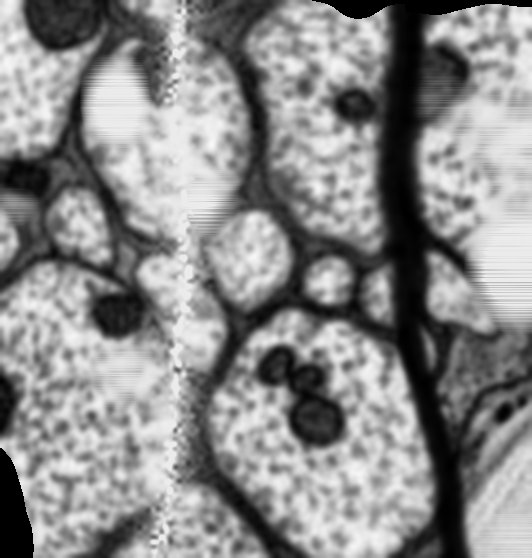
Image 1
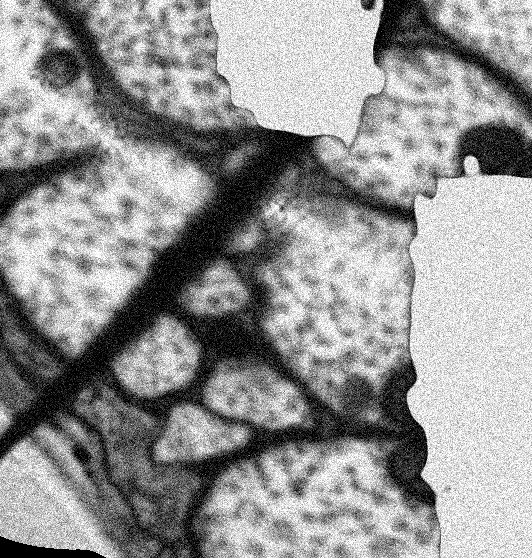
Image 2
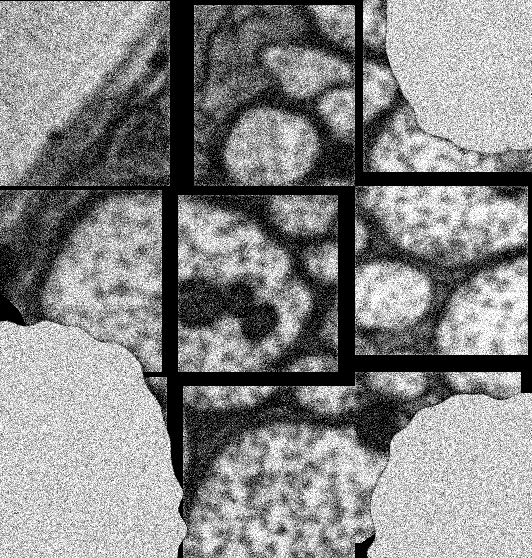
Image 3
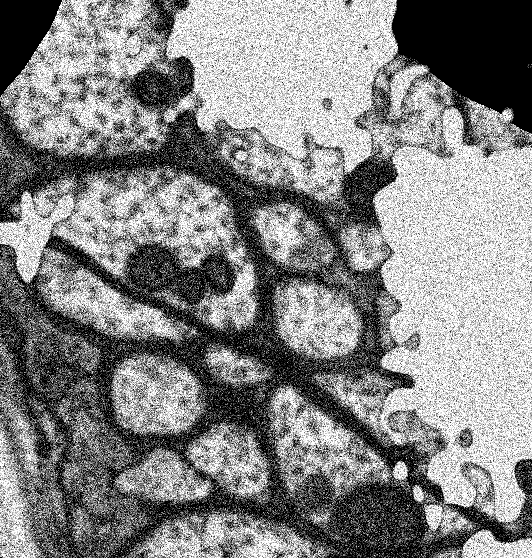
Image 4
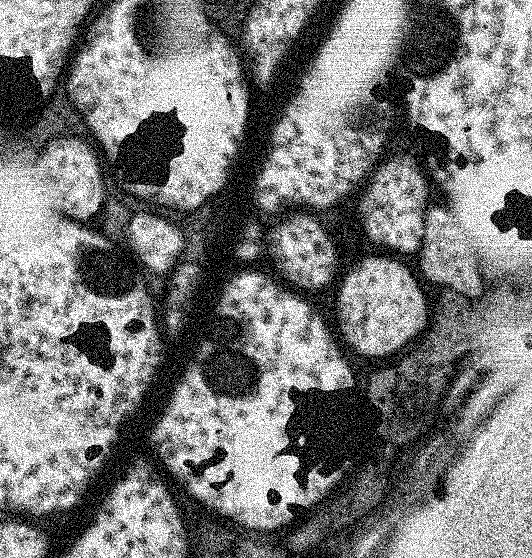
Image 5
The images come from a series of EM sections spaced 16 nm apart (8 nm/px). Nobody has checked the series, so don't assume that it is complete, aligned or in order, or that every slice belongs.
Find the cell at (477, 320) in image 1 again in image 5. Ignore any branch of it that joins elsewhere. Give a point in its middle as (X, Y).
(447, 258)

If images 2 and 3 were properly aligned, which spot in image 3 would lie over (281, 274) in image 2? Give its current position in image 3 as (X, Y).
(379, 203)

